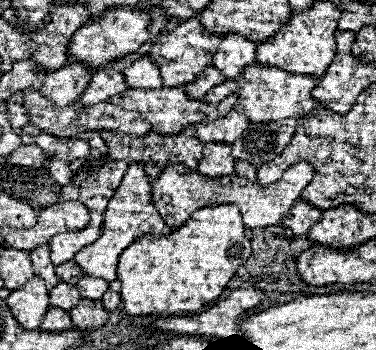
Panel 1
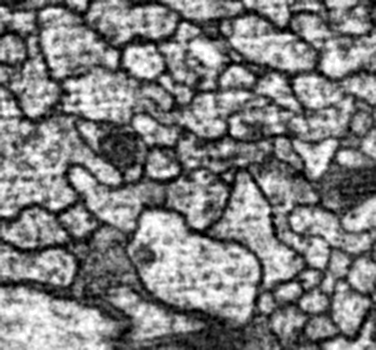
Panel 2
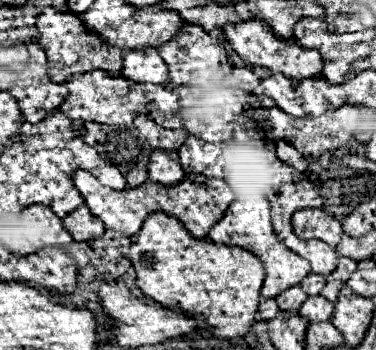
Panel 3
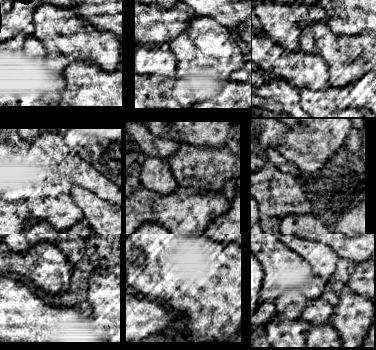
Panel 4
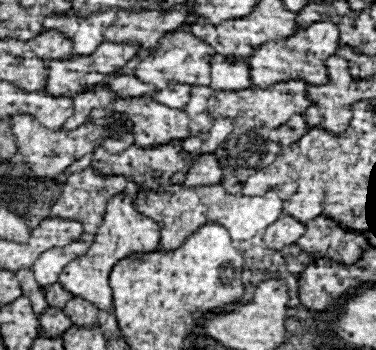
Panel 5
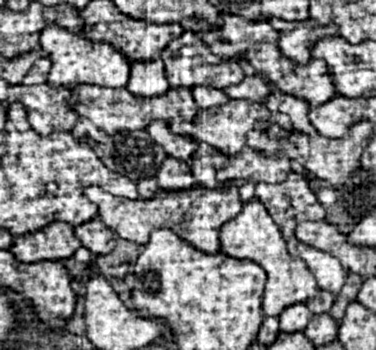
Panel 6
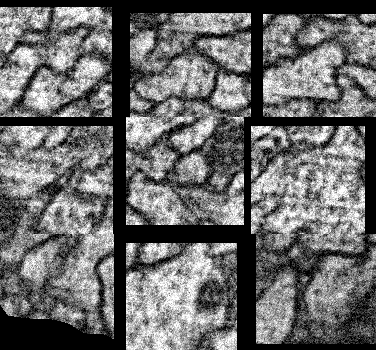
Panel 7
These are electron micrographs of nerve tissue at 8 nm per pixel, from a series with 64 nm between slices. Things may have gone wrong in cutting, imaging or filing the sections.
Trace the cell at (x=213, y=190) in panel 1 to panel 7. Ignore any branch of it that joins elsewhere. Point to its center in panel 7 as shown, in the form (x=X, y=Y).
(x=171, y=213)

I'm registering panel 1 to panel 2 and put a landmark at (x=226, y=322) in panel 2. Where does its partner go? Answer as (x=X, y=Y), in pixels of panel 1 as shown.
(x=149, y=322)

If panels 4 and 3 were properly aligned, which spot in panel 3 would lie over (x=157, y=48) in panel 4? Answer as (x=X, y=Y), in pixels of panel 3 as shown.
(x=148, y=57)

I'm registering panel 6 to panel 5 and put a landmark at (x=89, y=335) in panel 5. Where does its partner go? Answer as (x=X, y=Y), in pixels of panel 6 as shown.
(x=286, y=335)

